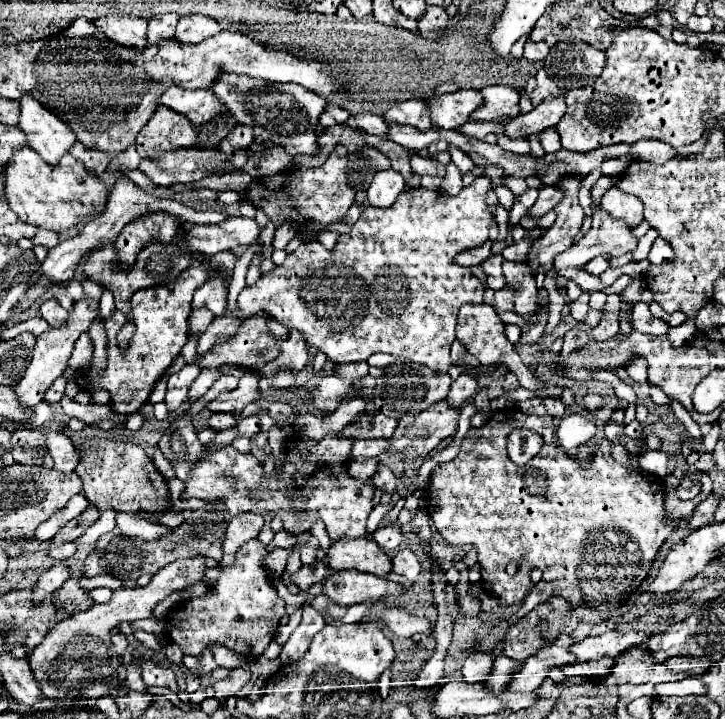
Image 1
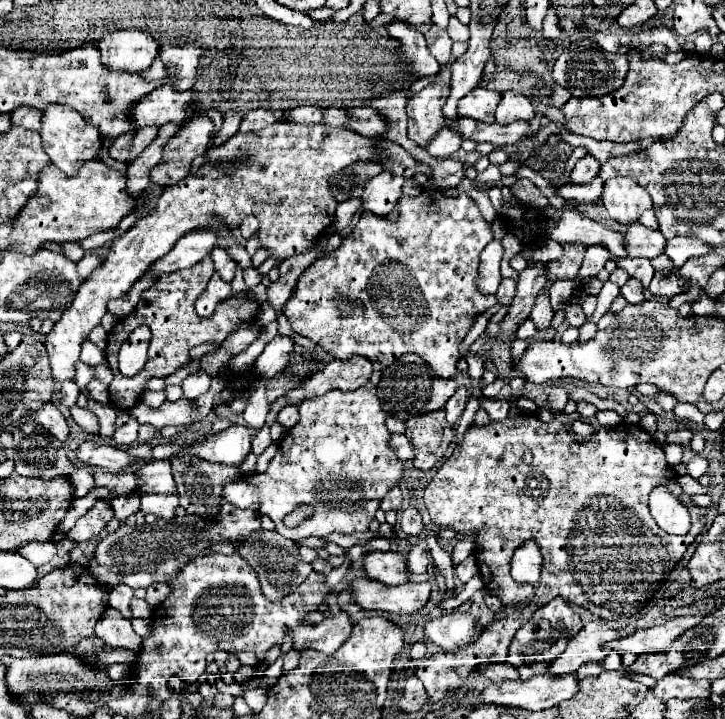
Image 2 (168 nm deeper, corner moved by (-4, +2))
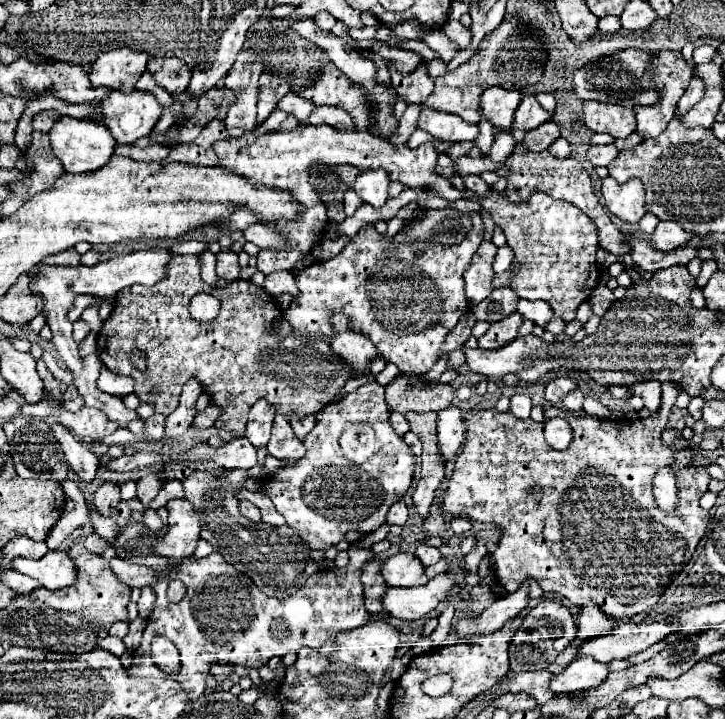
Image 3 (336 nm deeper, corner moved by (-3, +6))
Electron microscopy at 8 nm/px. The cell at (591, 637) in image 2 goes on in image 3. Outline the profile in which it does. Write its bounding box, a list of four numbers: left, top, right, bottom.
[577,623,643,663]

